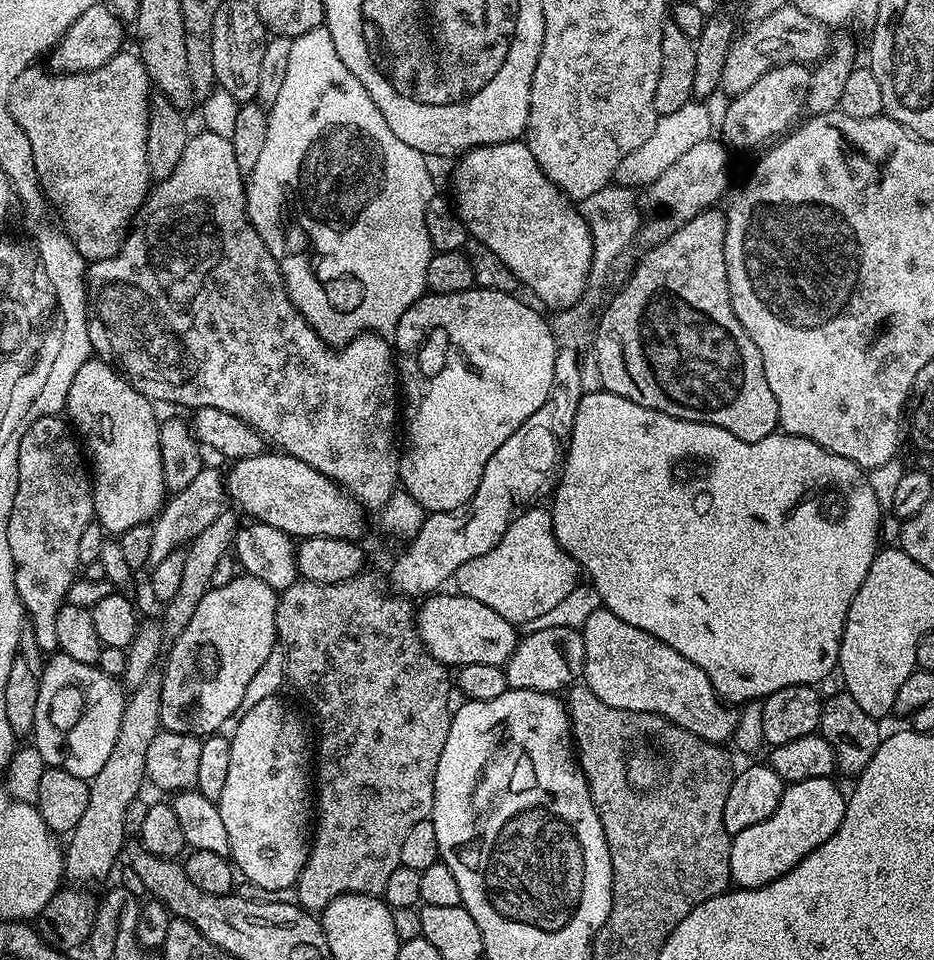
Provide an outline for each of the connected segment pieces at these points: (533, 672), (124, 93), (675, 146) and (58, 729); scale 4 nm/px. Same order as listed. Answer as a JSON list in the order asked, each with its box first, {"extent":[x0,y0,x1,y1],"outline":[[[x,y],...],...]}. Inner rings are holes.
[{"extent":[503,626,585,694],"outline":[[[550,626],[546,630],[521,635],[514,654],[503,665],[503,669],[509,688],[560,694],[581,679],[585,658],[583,631],[566,626]]]},{"extent":[8,50,150,262],"outline":[[[121,50],[110,62],[89,72],[58,72],[41,66],[24,68],[10,86],[8,109],[26,138],[30,138],[41,193],[51,211],[53,208],[60,215],[63,231],[86,262],[114,258],[120,252],[133,227],[132,219],[141,215],[150,191],[146,166],[150,81],[139,55],[128,51]]]},{"extent":[614,102,712,190],"outline":[[[689,102],[682,106],[682,110],[674,110],[674,114],[666,114],[657,119],[654,130],[638,150],[626,154],[622,162],[618,162],[618,170],[614,177],[615,183],[624,188],[633,190],[647,189],[652,184],[658,174],[663,174],[673,162],[678,162],[682,154],[687,154],[698,142],[709,139],[712,132],[712,116],[708,113],[709,105],[704,102]]]},{"extent":[30,651,126,781],"outline":[[[57,651],[55,654],[47,657],[48,665],[45,666],[44,672],[39,673],[40,685],[38,686],[38,706],[34,710],[34,726],[30,733],[31,739],[37,750],[42,754],[47,767],[49,768],[65,768],[70,770],[70,774],[74,774],[83,780],[92,781],[98,774],[98,770],[102,770],[106,758],[110,758],[110,750],[114,750],[114,738],[118,738],[118,726],[122,726],[122,712],[126,701],[126,688],[117,677],[107,676],[105,672],[101,672],[99,667],[94,664],[83,664],[82,662],[74,662],[74,658],[70,658],[65,652]]]}]

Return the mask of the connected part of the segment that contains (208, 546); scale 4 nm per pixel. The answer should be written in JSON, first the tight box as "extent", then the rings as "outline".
{"extent":[162,510,238,642],"outline":[[[229,510],[220,512],[213,522],[210,523],[210,526],[207,526],[206,530],[202,530],[187,545],[184,552],[185,562],[183,565],[182,583],[180,583],[179,589],[175,592],[174,598],[170,598],[168,603],[165,603],[162,608],[164,610],[162,627],[165,641],[171,642],[179,638],[182,630],[186,630],[194,610],[198,610],[198,602],[202,602],[202,598],[208,593],[208,589],[213,587],[214,581],[217,579],[217,577],[215,578],[216,567],[219,566],[220,559],[227,552],[229,555],[238,531],[238,523],[236,524],[237,513],[235,511],[232,512],[229,512]]]}

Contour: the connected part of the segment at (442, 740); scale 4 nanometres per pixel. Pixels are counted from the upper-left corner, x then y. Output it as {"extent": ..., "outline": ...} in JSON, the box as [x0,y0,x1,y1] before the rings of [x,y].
{"extent":[276,574,454,914],"outline":[[[361,574],[337,584],[319,584],[300,578],[286,591],[279,593],[276,601],[276,634],[282,648],[284,644],[284,664],[288,667],[288,676],[292,679],[293,686],[308,699],[308,704],[316,711],[316,720],[320,723],[320,753],[317,756],[315,753],[314,756],[314,792],[318,797],[318,819],[315,821],[314,835],[310,840],[308,860],[304,863],[300,877],[296,879],[294,885],[298,890],[300,907],[313,914],[319,913],[330,901],[339,896],[351,892],[363,896],[380,896],[387,889],[394,870],[401,867],[402,842],[407,832],[413,828],[414,822],[422,822],[432,815],[438,758],[442,758],[442,750],[446,746],[446,734],[450,734],[453,714],[450,702],[454,684],[450,679],[449,669],[442,661],[435,660],[426,650],[416,629],[413,601],[399,594],[387,596],[376,585],[375,578],[368,575]]]}

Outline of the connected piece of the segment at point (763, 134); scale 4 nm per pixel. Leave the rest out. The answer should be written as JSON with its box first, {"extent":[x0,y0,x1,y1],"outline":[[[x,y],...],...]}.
{"extent":[723,62,809,149],"outline":[[[780,62],[766,74],[762,74],[762,78],[758,78],[758,82],[750,86],[750,90],[731,97],[727,101],[728,109],[724,112],[723,139],[733,149],[756,148],[759,144],[767,145],[773,138],[787,133],[793,127],[800,108],[802,112],[808,91],[809,75],[809,69],[803,64]]]}

